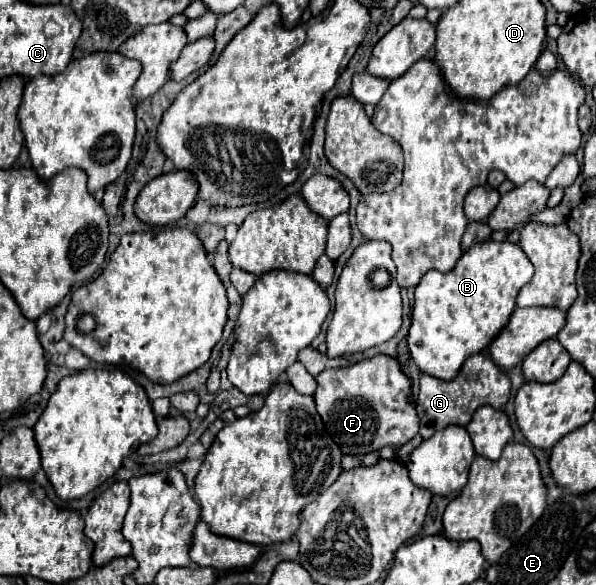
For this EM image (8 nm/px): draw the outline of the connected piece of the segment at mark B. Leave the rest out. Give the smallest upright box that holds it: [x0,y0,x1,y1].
[409,240,533,380]

